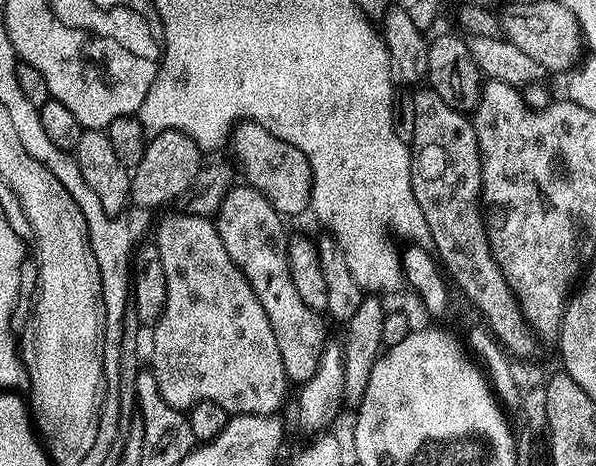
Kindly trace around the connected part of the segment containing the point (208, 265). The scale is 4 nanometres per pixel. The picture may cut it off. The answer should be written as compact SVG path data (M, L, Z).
M190 211L175 213L172 217L163 217L160 219L159 230L156 231L153 241L159 250L159 258L163 260L163 272L167 275L167 303L163 307L162 317L154 322L153 325L153 329L155 329L155 338L151 341L152 366L150 365L150 368L154 372L155 382L161 391L161 395L165 399L165 403L169 403L174 409L187 411L198 401L212 401L221 406L222 409L228 411L239 409L235 411L243 415L251 413L274 414L276 410L278 410L275 408L282 403L283 396L287 393L287 385L289 386L289 378L283 366L283 356L279 350L275 332L271 329L269 319L265 315L265 311L261 307L257 295L251 290L250 283L247 282L245 275L237 267L237 263L233 263L229 251L225 251L225 243L221 239L216 222L208 219L206 216L196 215Z

